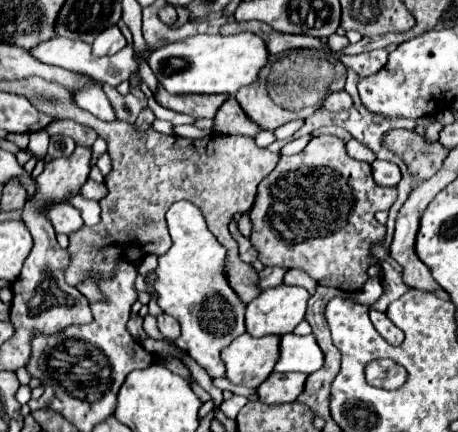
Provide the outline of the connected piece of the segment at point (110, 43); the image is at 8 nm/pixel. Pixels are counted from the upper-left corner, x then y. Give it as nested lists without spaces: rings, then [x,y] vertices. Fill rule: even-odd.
[[[112,26],[104,32],[100,32],[92,44],[92,54],[94,56],[112,56],[120,52],[126,46],[126,38],[122,36],[118,26]]]

